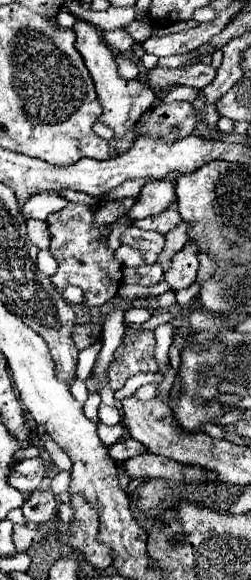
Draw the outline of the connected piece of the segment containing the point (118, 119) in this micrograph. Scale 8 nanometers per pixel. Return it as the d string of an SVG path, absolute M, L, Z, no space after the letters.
M77 21L73 31L77 33L77 49L79 53L83 55L85 59L85 65L87 69L91 71L93 75L93 81L95 81L95 89L97 89L97 97L99 97L99 103L103 107L103 113L99 117L99 123L111 127L115 131L115 139L113 139L113 147L115 147L115 153L121 155L121 151L129 151L129 147L133 145L133 139L137 139L137 133L135 133L135 125L137 121L141 119L141 115L151 107L151 103L155 101L155 93L153 89L141 81L141 79L123 79L117 71L117 63L115 63L115 55L113 51L107 47L107 43L99 37L97 29L87 23L87 21Z

